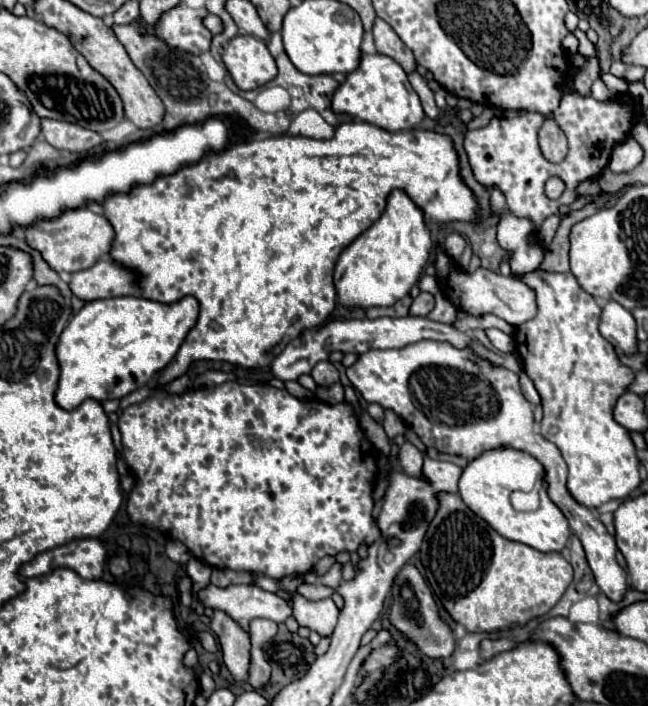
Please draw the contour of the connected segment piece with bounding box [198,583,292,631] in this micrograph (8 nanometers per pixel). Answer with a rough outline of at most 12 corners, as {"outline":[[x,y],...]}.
{"outline":[[256,585],[198,591],[204,607],[230,615],[244,631],[256,617],[284,623],[286,599]]}

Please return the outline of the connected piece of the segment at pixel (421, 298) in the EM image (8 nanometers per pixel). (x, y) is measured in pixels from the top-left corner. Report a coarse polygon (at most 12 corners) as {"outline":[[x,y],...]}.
{"outline":[[420,293],[410,315],[428,315],[434,309],[434,295]]}

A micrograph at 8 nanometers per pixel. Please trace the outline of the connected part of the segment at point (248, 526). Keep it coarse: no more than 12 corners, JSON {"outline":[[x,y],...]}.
{"outline":[[226,381],[122,411],[128,517],[306,575],[382,537],[346,401]]}

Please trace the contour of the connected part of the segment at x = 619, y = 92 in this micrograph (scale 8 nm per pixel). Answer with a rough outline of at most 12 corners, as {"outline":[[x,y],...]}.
{"outline":[[604,73],[602,79],[610,87],[612,97],[628,93],[628,83]]}

